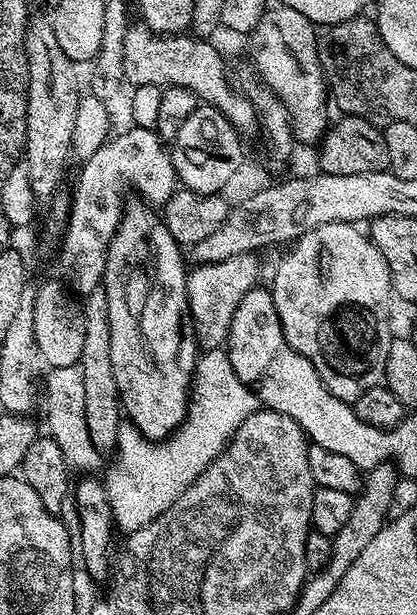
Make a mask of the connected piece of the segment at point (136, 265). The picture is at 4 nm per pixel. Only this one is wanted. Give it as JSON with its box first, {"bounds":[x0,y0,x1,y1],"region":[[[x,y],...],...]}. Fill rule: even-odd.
{"bounds":[103,201,199,440],"region":[[[141,201],[136,202],[130,207],[128,204],[127,210],[122,214],[121,224],[118,225],[107,249],[103,280],[103,315],[109,320],[111,365],[117,382],[120,406],[142,434],[152,440],[164,440],[186,420],[190,384],[193,382],[199,348],[193,344],[191,336],[185,335],[189,293],[185,290],[187,265],[183,260],[182,248],[175,241],[175,237],[171,237],[162,216],[158,212],[156,215],[152,206]]]}

